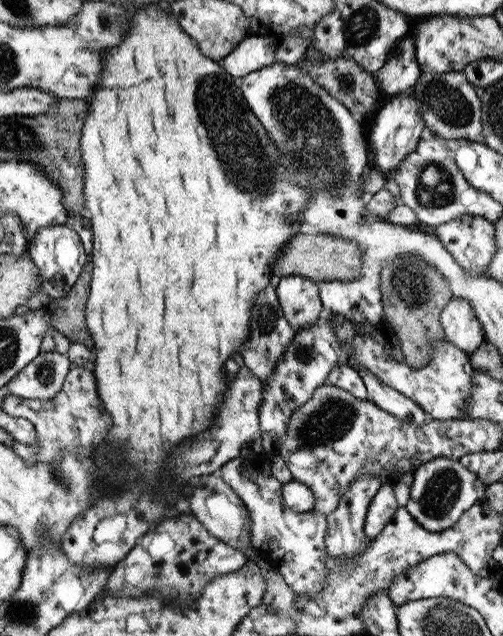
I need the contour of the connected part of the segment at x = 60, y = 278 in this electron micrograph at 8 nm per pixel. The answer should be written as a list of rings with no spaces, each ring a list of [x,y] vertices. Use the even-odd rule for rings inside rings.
[[[51,225],[37,231],[37,235],[28,243],[28,254],[39,268],[42,286],[40,291],[51,299],[61,299],[69,295],[69,290],[80,276],[82,269],[89,261],[79,235],[66,225]]]

